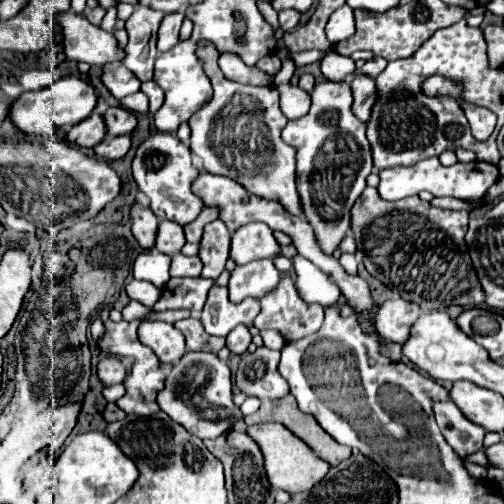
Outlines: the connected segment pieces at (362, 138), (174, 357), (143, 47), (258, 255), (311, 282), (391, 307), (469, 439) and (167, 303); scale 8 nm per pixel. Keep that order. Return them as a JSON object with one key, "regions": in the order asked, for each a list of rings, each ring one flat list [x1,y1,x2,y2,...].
{"regions":[[[320,81,314,85,314,91,310,95,312,95,310,111,300,119,288,121,288,125,282,129,282,139,284,143,296,149,296,185,304,217,314,229,316,243,320,245,320,249,326,255,334,255,334,251,340,247,342,239,350,231,350,209,364,191,366,177,372,171,372,151,364,133,366,125,358,121,350,111,352,93,348,85,336,81]],[[142,323,138,327,138,337,156,353,160,363,176,365,186,353,184,335,170,323]],[[138,5,136,11,126,21,128,45,124,55,124,65,144,83,152,79,154,61,158,57,156,51,156,31,164,13,154,11,150,7]],[[248,223,232,235,230,259,236,265,244,265,256,259,274,259,280,255,280,245,266,223]],[[302,255,292,257,292,265,296,271,296,287,306,303,320,303,322,307,336,305,340,289,324,271,320,271]],[[402,298,386,301,378,309,376,329,384,339,402,345,406,343,418,315,420,315,420,307,416,303,404,301]],[[452,401,436,403,434,415,444,439,460,457,482,449,482,439,486,433,484,427,468,421]],[[206,277,170,279,162,289,162,297,156,301,152,309,156,311,188,309,192,311,192,315,198,315,204,307,204,301,212,285,214,285,214,279,206,279]]]}

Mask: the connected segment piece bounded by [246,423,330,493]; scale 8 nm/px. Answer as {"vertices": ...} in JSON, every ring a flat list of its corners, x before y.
{"vertices":[[280,423,250,425,246,429,246,433,258,443,258,447,262,451,262,457,264,457,264,469,266,469,268,481,276,489,282,489,286,493,310,491,316,483,320,483,324,479,324,475,330,469,330,465,326,461,322,461,320,457,316,457,314,451,306,443,300,443,300,439,296,439,296,435,292,435]]}

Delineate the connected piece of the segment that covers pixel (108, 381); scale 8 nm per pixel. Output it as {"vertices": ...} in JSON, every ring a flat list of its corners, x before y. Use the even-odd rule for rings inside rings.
{"vertices":[[106,357,98,363,98,377,104,385,114,385,114,383,122,383,126,377,126,369,120,363,120,359,116,357]]}

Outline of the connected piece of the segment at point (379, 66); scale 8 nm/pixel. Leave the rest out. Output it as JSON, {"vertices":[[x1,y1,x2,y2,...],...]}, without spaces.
{"vertices":[[372,57,370,61,366,61,366,63,364,63,364,67,356,69,356,71,354,71,354,75,362,73,362,75,368,75,368,77,376,77,376,75,386,67,386,65,388,65,388,63,386,63,384,59,380,59,380,57]]}

